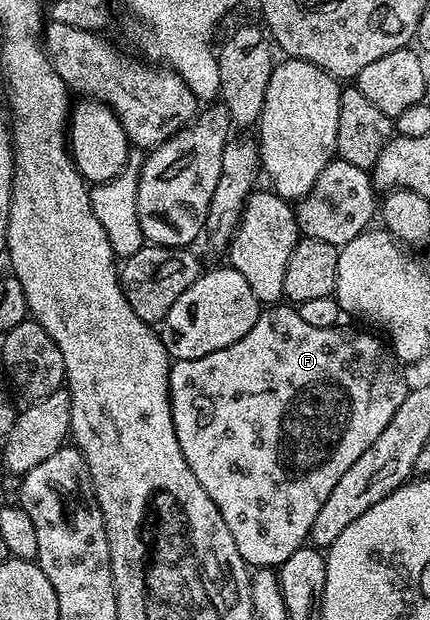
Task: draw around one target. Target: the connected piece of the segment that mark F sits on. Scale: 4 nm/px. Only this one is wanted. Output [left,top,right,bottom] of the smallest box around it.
[170,304,408,568]

